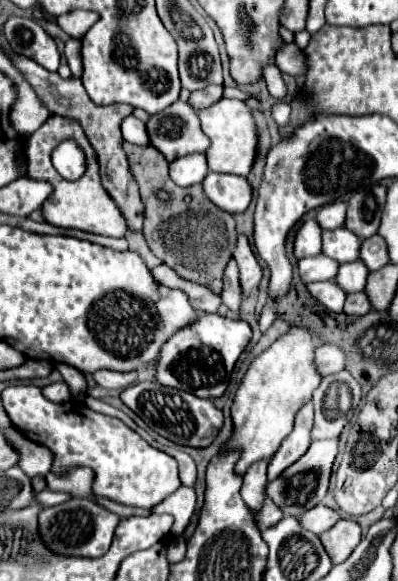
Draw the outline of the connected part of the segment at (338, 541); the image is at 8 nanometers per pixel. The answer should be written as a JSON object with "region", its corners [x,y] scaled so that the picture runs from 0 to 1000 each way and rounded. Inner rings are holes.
{"region":[[[857,893],[837,910],[807,921],[807,931],[837,969],[862,969],[907,931],[907,907],[882,893]]]}

